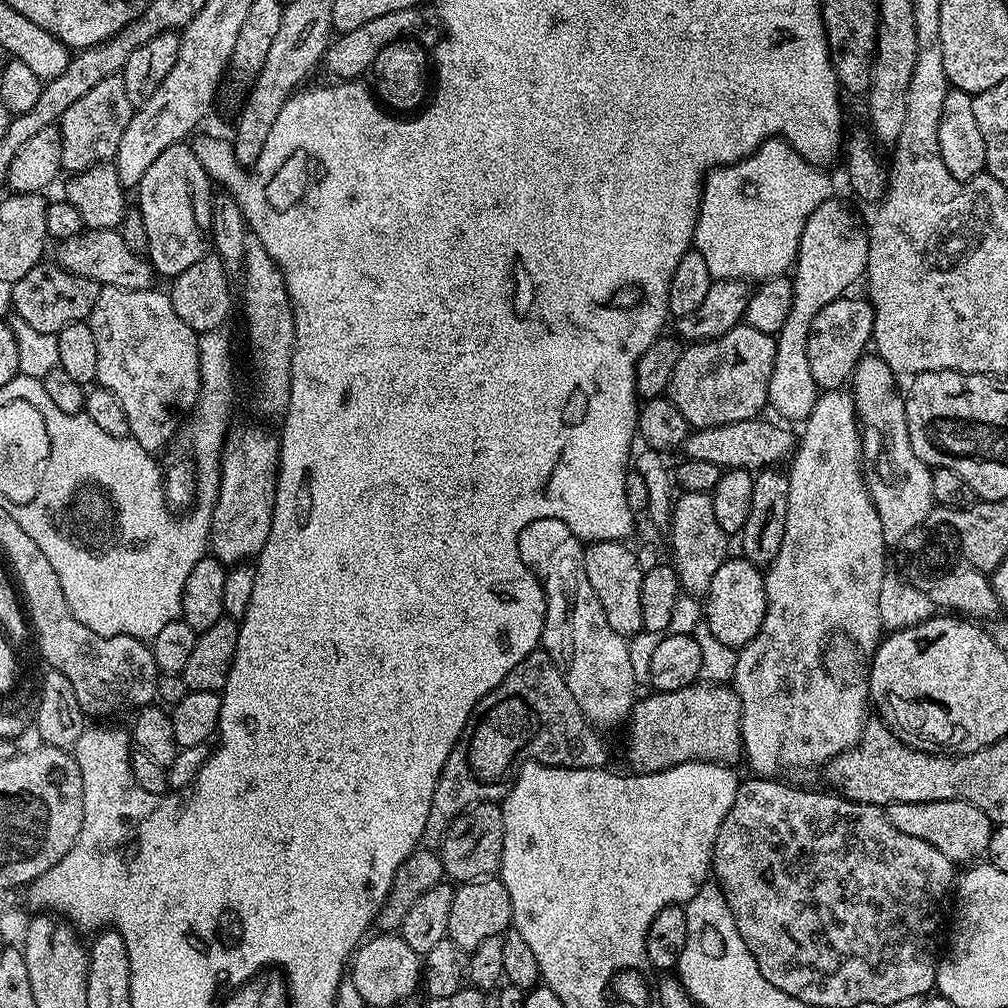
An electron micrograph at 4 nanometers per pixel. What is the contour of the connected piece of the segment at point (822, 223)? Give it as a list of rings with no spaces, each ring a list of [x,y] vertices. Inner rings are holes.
[[[838,196],[822,202],[802,230],[796,263],[792,268],[792,298],[790,310],[776,333],[774,370],[767,387],[768,403],[775,412],[788,419],[803,422],[816,404],[818,389],[810,372],[808,338],[810,326],[819,310],[830,302],[841,299],[859,277],[865,275],[869,244],[867,227],[860,224],[851,208]]]

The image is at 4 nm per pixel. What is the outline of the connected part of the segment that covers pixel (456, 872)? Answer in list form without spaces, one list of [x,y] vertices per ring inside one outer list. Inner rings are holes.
[[[474,803],[454,818],[438,845],[444,875],[452,882],[467,882],[492,878],[500,871],[502,842],[504,841],[504,813],[499,803]]]

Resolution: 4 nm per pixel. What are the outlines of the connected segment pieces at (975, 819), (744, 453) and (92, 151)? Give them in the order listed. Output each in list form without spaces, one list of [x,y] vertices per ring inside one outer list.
[[[943,800],[942,802],[898,802],[887,805],[886,811],[890,823],[902,834],[910,834],[910,838],[922,838],[922,842],[930,842],[934,850],[946,854],[953,862],[972,860],[983,857],[988,851],[988,843],[994,827],[992,819],[978,806],[970,806],[970,802],[961,800]]]
[[[765,418],[730,422],[717,428],[701,428],[689,431],[684,439],[682,452],[689,460],[714,462],[722,470],[730,468],[746,468],[749,470],[767,469],[769,466],[780,466],[791,457],[797,443],[788,428],[779,428]]]
[[[123,75],[102,78],[94,90],[82,94],[70,110],[58,121],[62,138],[63,171],[75,174],[95,164],[107,164],[115,161],[118,142],[122,142],[122,134],[126,134],[126,126],[130,126],[130,118],[134,105],[126,98],[126,86]]]

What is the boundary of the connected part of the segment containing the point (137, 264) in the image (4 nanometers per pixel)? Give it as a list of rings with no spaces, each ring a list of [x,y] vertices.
[[[90,228],[78,233],[74,238],[66,238],[57,243],[55,263],[70,274],[90,278],[94,283],[110,288],[129,288],[131,292],[151,289],[154,269],[144,256],[134,254],[126,242],[122,242],[119,231],[114,228],[98,230]]]

